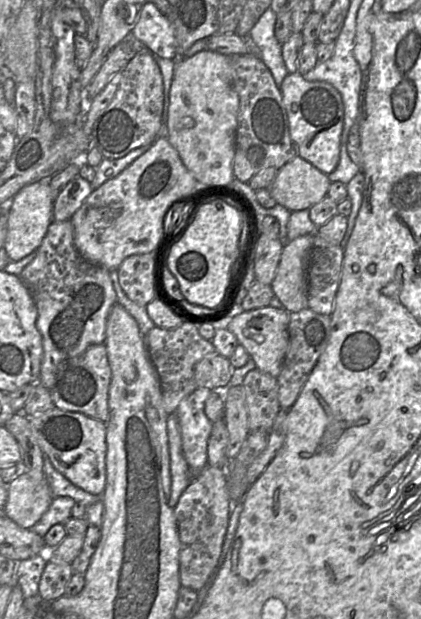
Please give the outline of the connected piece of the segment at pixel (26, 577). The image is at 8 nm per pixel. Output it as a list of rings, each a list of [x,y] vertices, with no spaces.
[[[45,545],[39,554],[17,561],[16,584],[20,586],[24,599],[39,596],[41,575],[53,549]]]

